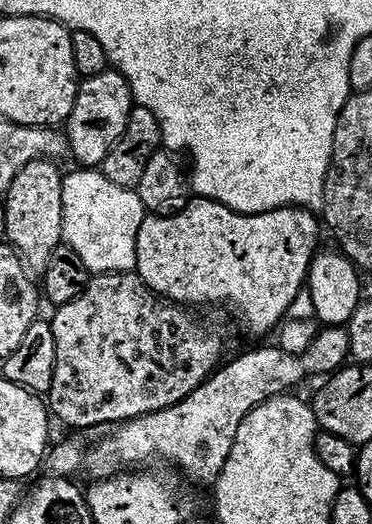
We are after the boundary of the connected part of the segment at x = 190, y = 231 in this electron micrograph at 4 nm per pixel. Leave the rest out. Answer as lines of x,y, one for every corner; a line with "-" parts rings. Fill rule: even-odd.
207,199
204,205
191,205
175,211
172,217
144,216
137,235
137,273
142,281
168,302
219,307
219,297
235,293
239,305
247,305
247,317
255,317
255,325
269,325
273,330
288,316
291,304
304,292
307,270
313,253
307,248
315,237
315,221
310,212
292,207
271,213
235,213
229,207

